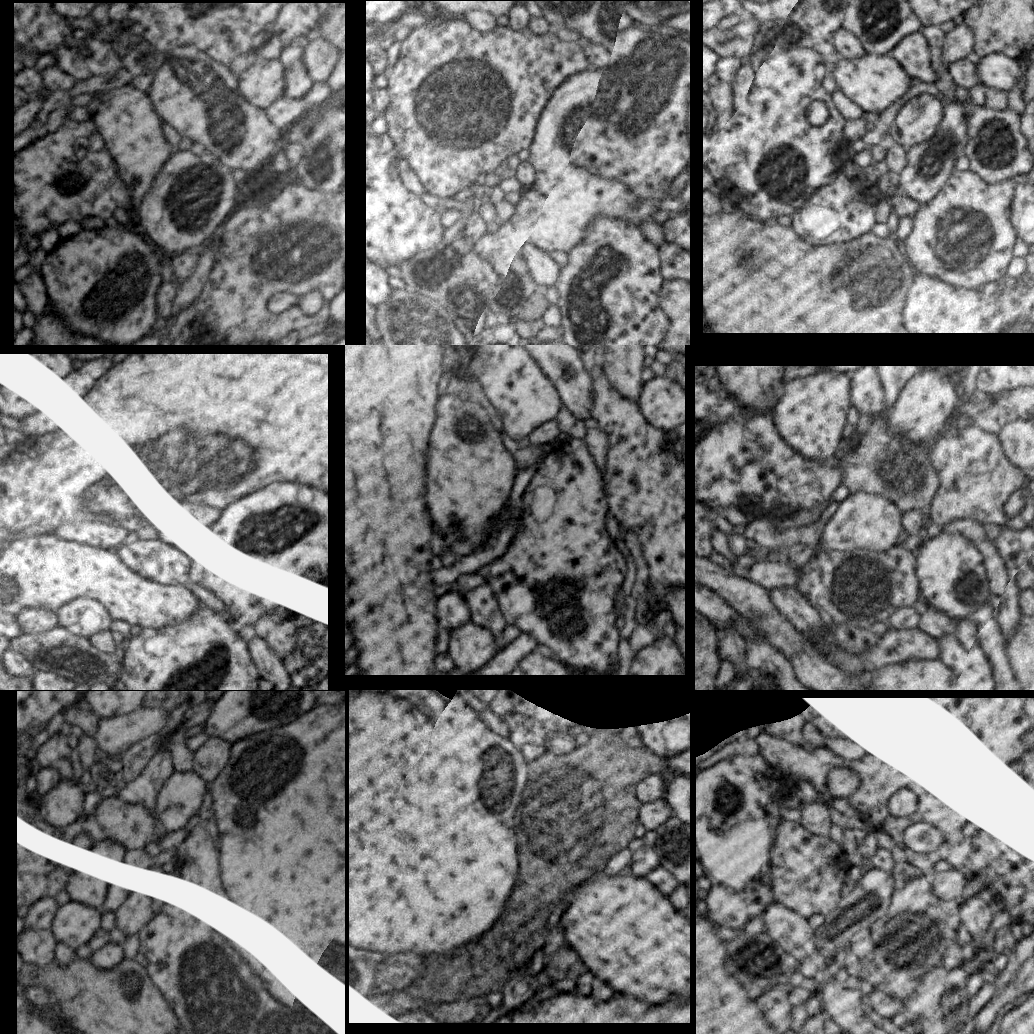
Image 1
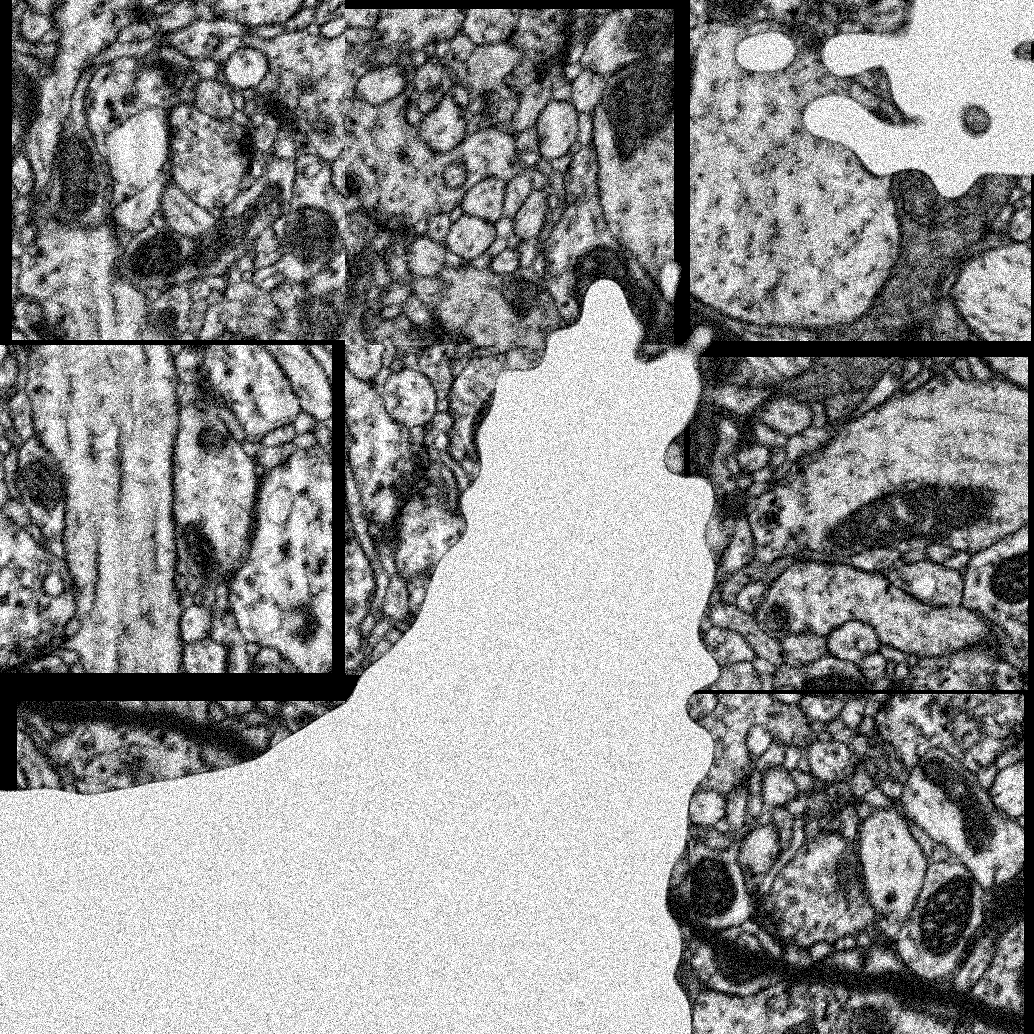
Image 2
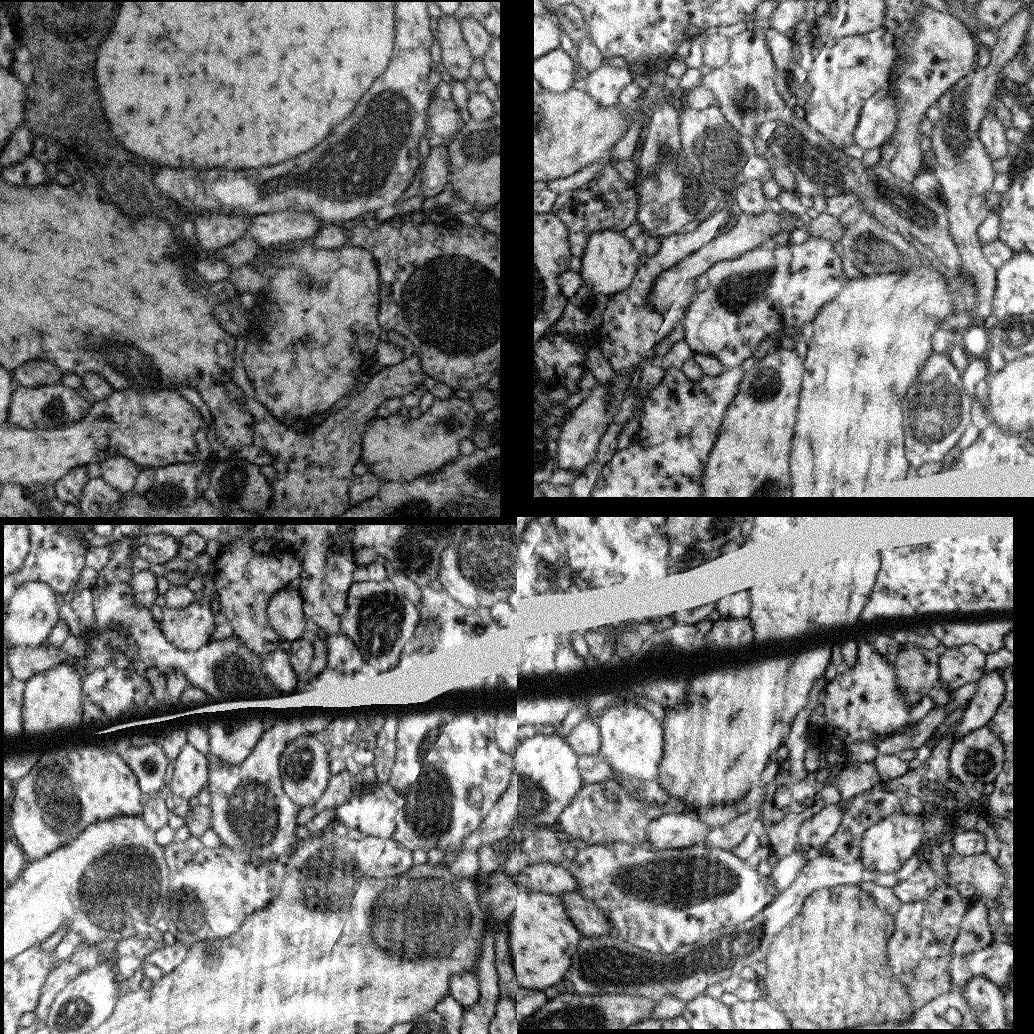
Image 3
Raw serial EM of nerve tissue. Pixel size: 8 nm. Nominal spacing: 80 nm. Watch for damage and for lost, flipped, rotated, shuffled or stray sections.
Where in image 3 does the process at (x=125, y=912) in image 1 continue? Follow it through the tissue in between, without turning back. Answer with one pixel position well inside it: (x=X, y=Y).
(x=457, y=60)

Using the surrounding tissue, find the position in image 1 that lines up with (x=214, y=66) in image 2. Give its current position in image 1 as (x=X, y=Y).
(x=812, y=778)

